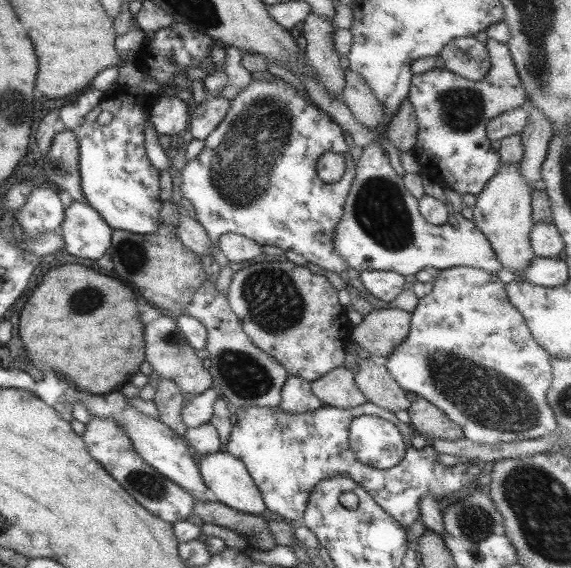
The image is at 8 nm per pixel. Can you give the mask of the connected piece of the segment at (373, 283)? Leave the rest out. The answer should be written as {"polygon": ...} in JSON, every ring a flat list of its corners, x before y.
{"polygon":[[366,270,361,271,359,275,366,290,386,303,394,301,406,285,404,276,395,271]]}

